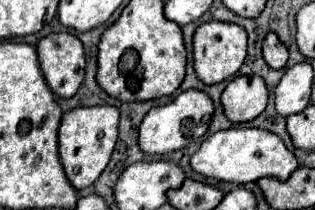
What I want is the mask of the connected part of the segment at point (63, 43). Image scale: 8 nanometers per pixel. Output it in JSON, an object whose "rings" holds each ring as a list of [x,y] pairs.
{"rings":[[[69,32],[49,34],[37,44],[37,52],[49,88],[61,98],[71,98],[85,78],[81,40]]]}

